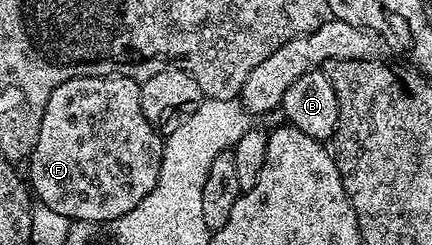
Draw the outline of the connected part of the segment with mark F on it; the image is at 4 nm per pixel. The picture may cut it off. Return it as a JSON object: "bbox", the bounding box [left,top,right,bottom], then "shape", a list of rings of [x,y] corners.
{"bbox":[28,78,164,224],"shape":[[[73,78],[60,84],[48,96],[44,120],[40,120],[40,140],[36,140],[36,148],[28,159],[28,186],[33,197],[74,224],[113,224],[132,212],[156,188],[164,141],[163,135],[144,116],[141,95],[141,85],[132,78]]]}

